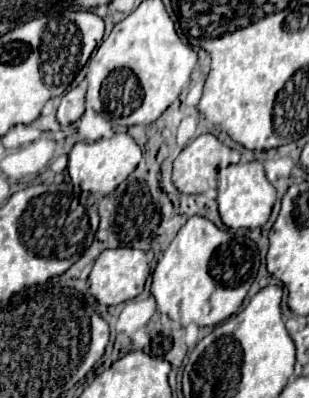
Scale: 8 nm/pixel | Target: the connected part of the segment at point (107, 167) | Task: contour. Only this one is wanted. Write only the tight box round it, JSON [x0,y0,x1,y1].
[68,132,142,194]

